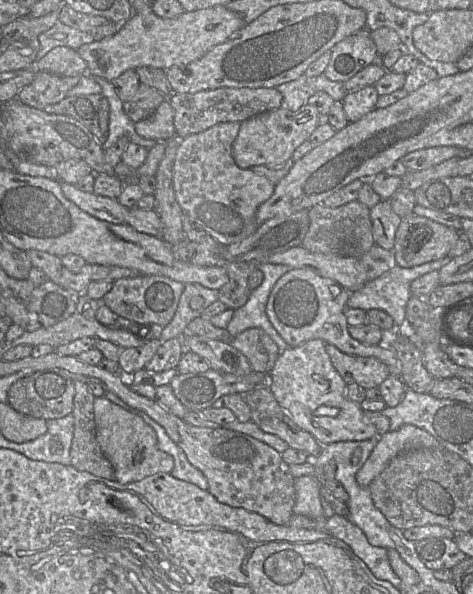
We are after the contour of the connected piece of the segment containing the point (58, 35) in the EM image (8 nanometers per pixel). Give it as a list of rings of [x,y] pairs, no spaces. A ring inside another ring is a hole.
[[[58,19],[51,29],[39,35],[40,48],[36,61],[42,59],[55,47],[69,47],[77,51],[82,45],[94,41],[91,33],[67,26]]]

